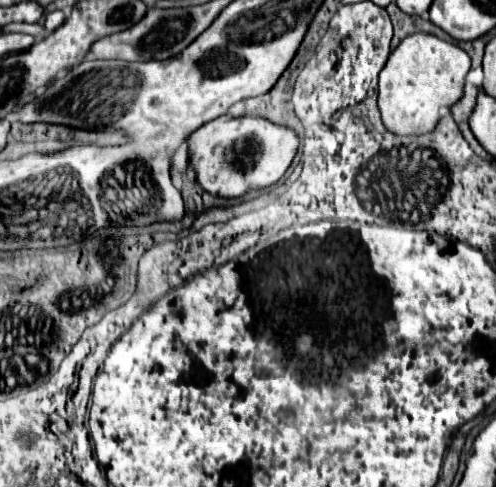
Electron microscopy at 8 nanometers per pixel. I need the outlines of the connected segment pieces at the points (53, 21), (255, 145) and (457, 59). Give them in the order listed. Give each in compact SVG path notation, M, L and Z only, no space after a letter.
M62 10L50 12L50 14L46 16L46 30L48 30L48 32L54 32L56 28L60 28L60 26L64 24L64 20L66 20L66 14L64 14Z
M220 116L192 132L186 142L188 162L196 172L198 184L208 194L230 200L276 184L300 146L300 138L292 128L276 126L264 118L252 116Z
M410 34L388 56L380 72L378 110L382 124L396 136L420 136L436 130L442 108L452 108L464 94L470 56L456 44L432 34Z

